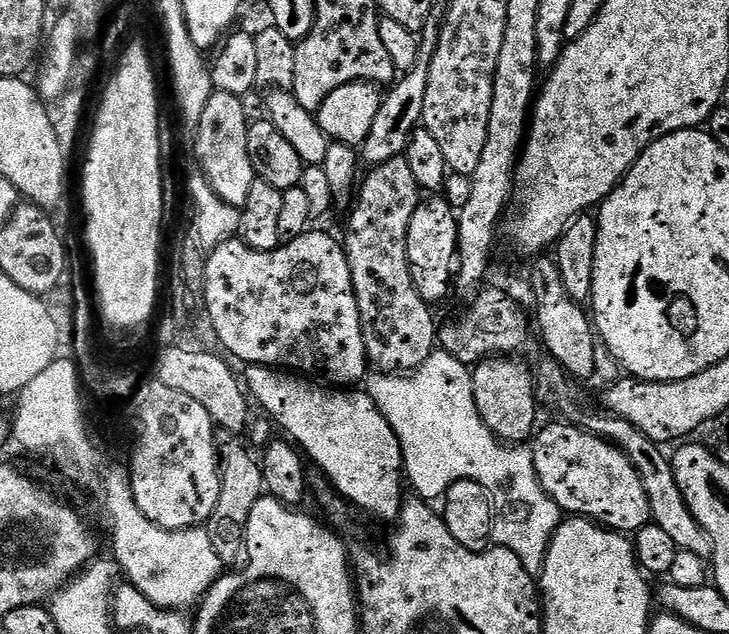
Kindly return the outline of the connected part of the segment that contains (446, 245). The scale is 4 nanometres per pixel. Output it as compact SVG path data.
M424 198L414 210L414 218L410 218L410 230L406 234L406 258L410 266L410 278L414 278L414 286L420 297L430 306L437 306L447 298L448 292L454 288L454 265L458 260L458 212L444 198Z

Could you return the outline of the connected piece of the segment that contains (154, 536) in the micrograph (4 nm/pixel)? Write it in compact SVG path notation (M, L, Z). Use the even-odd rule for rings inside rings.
M116 508L112 512L116 516L116 532L110 536L110 543L116 553L114 559L119 571L126 575L127 583L133 584L145 598L154 605L155 608L165 608L167 610L188 610L188 607L199 605L204 596L208 593L216 581L222 575L222 565L218 558L214 545L210 542L210 536L204 526L198 528L183 528L182 530L166 530L150 518L146 518L134 508Z

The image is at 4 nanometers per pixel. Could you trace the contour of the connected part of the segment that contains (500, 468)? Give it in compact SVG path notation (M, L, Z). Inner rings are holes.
M437 350L430 354L430 358L426 358L426 362L421 368L407 374L389 374L386 372L373 371L366 380L366 391L368 397L374 402L374 406L386 418L386 422L390 422L390 426L394 430L394 434L398 438L400 448L404 452L404 470L403 475L406 477L407 483L410 485L417 497L421 500L436 502L443 497L449 486L459 480L473 480L483 486L490 494L492 499L492 523L494 525L494 540L499 547L510 550L514 554L518 554L518 562L522 562L522 566L526 566L526 570L533 578L539 578L544 569L546 562L546 554L548 547L552 541L552 536L556 532L556 528L562 523L562 513L560 507L553 502L546 494L546 490L542 490L542 486L538 482L538 474L534 470L534 458L532 457L532 449L528 446L509 446L499 440L488 429L486 422L482 422L482 418L478 414L478 406L474 402L474 386L472 385L472 374L469 365L458 362L458 358L454 358L451 354L443 350Z

